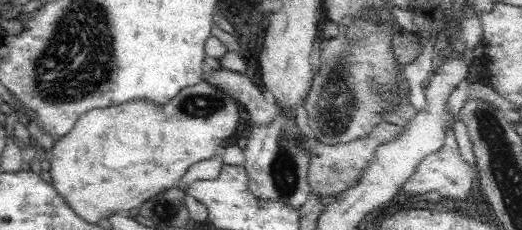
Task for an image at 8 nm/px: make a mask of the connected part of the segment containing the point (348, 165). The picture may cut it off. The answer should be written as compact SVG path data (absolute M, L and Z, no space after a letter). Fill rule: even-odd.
M379 122L372 126L372 129L362 137L347 142L345 144L337 144L335 146L325 146L317 144L311 150L310 161L310 185L313 192L323 194L325 196L336 196L341 192L345 192L349 185L353 185L357 180L357 174L367 166L367 162L371 162L373 149L382 142L388 141L397 134L400 126L394 123Z

